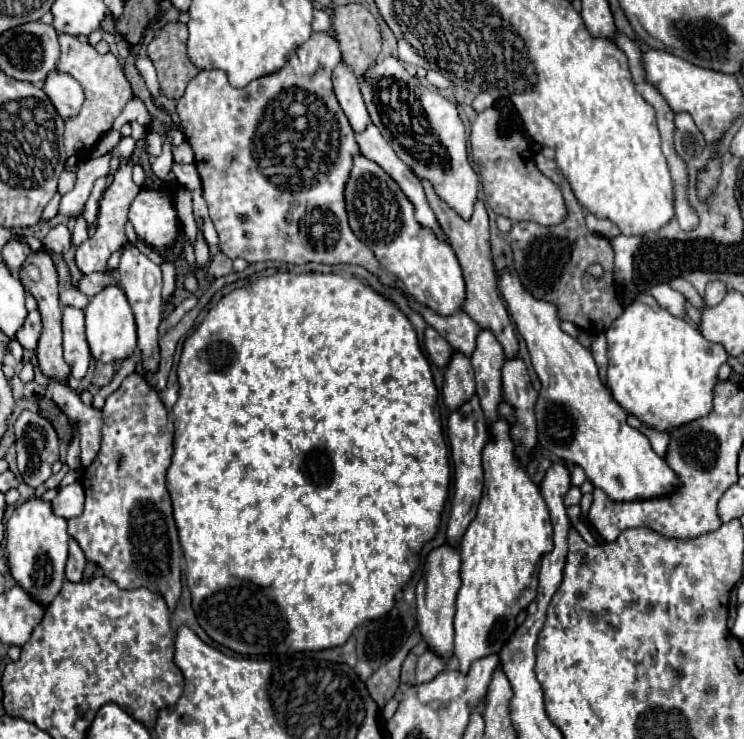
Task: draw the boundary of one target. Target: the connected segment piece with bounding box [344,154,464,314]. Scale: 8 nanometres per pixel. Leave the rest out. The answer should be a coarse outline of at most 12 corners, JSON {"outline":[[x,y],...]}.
{"outline":[[354,156],[344,200],[352,232],[410,296],[462,306],[446,240],[374,160]]}

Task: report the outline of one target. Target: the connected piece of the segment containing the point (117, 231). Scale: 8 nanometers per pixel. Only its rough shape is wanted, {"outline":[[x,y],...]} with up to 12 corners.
{"outline":[[132,158],[100,198],[94,234],[76,248],[80,272],[104,272],[128,238],[128,206],[138,194]]}

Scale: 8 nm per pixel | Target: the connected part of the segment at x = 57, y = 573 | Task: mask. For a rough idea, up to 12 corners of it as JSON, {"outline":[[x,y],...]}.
{"outline":[[28,500],[6,522],[10,574],[48,608],[64,582],[66,520]]}

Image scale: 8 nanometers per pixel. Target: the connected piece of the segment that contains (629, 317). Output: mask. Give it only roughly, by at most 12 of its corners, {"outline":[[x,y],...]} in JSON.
{"outline":[[648,292],[606,330],[614,400],[670,432],[728,360]]}

